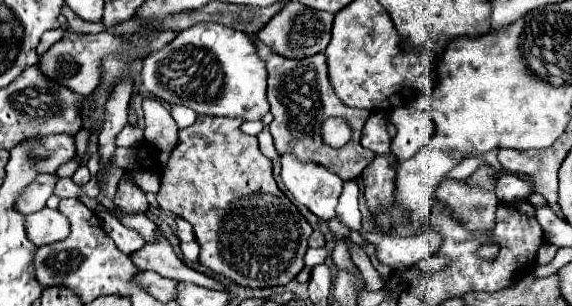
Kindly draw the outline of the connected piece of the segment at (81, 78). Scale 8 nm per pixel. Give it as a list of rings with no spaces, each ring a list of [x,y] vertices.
[[[106,31],[96,33],[96,35],[88,35],[88,33],[68,33],[62,41],[54,43],[44,55],[40,55],[38,67],[44,73],[44,77],[48,77],[54,83],[60,83],[80,95],[88,95],[90,91],[96,89],[96,85],[100,83],[100,61],[102,57],[114,53],[118,47],[122,47],[124,39],[116,39],[116,35],[110,35]]]

